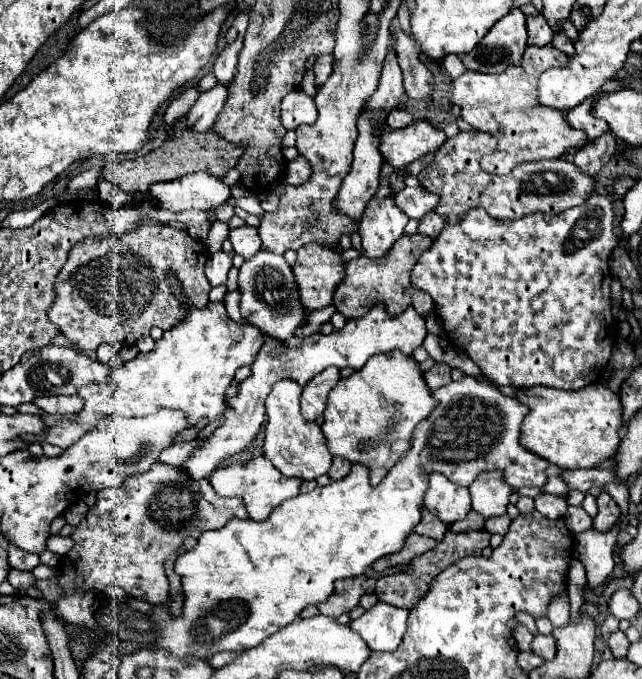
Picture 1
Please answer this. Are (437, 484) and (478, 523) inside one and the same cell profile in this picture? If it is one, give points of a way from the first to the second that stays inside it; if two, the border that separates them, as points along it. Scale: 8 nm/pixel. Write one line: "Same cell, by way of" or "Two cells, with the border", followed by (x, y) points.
Two cells, with the border (449, 525), (455, 524), (456, 522), (463, 520), (468, 515), (468, 512), (471, 512), (471, 509)

